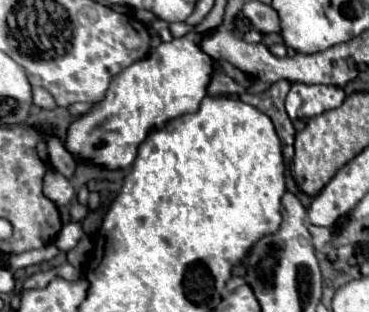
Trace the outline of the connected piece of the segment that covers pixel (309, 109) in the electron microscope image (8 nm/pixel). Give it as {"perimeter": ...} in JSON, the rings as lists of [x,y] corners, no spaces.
{"perimeter":[[[292,83],[290,93],[286,97],[286,113],[290,115],[290,119],[314,117],[328,109],[338,109],[344,99],[346,93],[342,87]]]}

